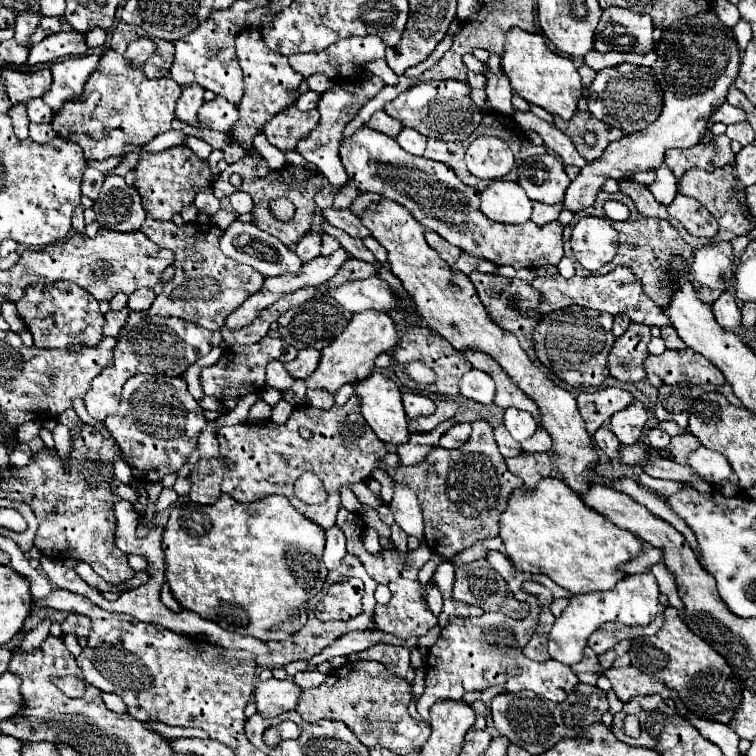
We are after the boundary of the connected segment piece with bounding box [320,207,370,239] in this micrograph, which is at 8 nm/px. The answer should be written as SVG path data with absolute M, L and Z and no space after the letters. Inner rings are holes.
M330 207L330 209L322 209L320 213L330 225L346 231L350 237L364 239L364 237L370 235L370 231L360 223L358 215L354 215L350 209L334 209L334 207Z

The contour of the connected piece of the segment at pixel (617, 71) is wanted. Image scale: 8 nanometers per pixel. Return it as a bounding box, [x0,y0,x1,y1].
[588,63,662,135]

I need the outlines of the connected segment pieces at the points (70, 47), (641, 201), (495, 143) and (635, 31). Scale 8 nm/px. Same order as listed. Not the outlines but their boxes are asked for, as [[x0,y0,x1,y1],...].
[[28,31,88,65],[620,181,678,227],[470,137,514,179],[596,7,654,53]]

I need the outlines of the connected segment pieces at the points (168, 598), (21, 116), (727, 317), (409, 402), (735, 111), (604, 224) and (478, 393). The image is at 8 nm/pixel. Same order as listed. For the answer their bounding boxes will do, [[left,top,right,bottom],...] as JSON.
[[160,582,184,613],[10,103,28,139],[712,293,742,331],[402,393,436,419],[708,103,746,125],[572,217,618,271],[460,369,494,405]]

